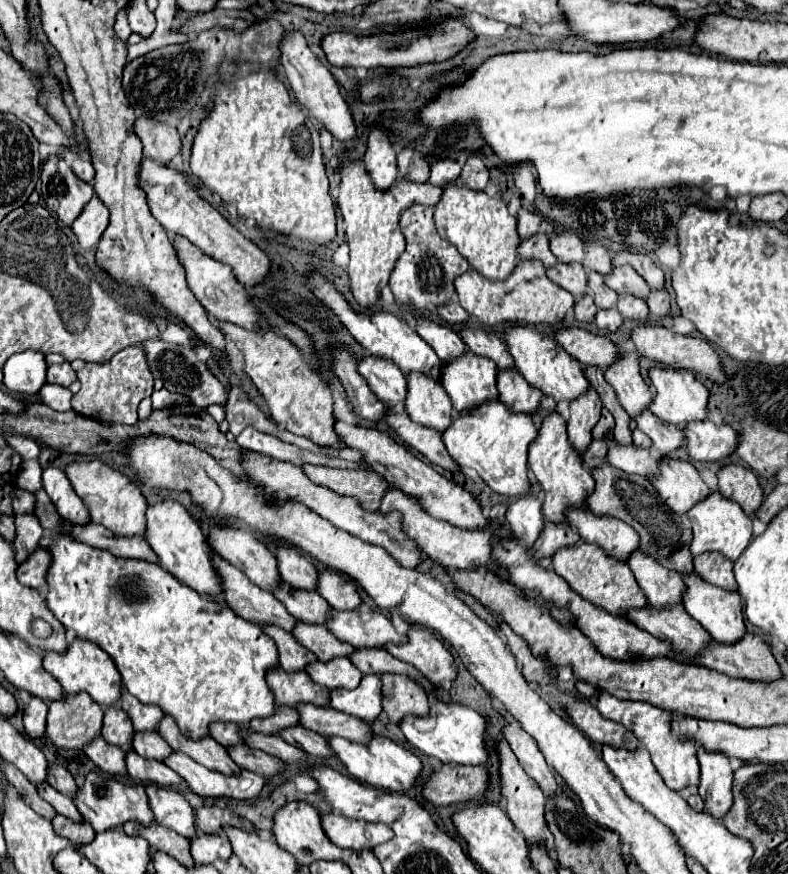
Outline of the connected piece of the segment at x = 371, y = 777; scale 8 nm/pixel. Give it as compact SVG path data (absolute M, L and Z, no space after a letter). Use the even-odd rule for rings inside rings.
M375 735L369 745L351 743L351 741L341 739L341 737L333 737L327 741L331 743L333 753L343 761L347 771L357 781L367 783L371 787L379 787L379 789L387 789L387 791L395 791L395 793L407 793L409 789L415 787L415 781L421 777L421 771L423 771L421 759L417 755L413 755L411 751L403 749L401 745L393 743L391 739Z

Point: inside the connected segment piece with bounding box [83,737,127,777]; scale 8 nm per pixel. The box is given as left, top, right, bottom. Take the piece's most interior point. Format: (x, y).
(108, 758)

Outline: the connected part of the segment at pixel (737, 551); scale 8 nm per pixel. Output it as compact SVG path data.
M717 491L711 493L705 501L701 501L701 505L693 507L687 513L687 517L689 517L691 529L693 529L693 543L691 543L691 555L693 557L697 557L701 553L709 553L709 551L719 551L729 561L737 561L753 539L751 517L747 517L743 513L743 509L739 509L737 503L721 497Z

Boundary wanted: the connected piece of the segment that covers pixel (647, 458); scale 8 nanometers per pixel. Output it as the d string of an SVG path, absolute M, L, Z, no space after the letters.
M615 441L609 443L607 463L619 467L625 473L637 473L641 477L655 477L659 471L657 459L651 455L649 449L637 449L633 445L617 445Z

